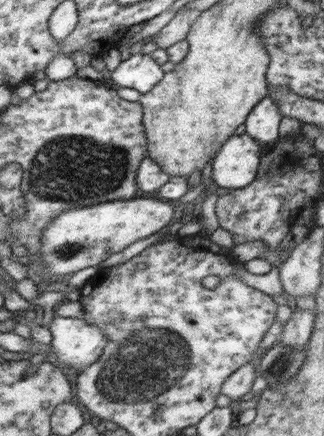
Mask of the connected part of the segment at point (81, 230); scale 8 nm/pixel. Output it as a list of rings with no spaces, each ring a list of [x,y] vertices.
[[[136,196],[128,201],[103,201],[96,205],[61,211],[59,215],[51,219],[51,223],[41,233],[41,242],[43,243],[41,243],[39,254],[41,256],[40,262],[45,265],[45,275],[49,277],[51,274],[65,276],[65,274],[73,274],[73,272],[83,270],[83,268],[89,268],[89,266],[97,266],[107,260],[111,254],[121,252],[131,243],[159,232],[163,227],[170,224],[173,214],[175,212],[169,201]]]

